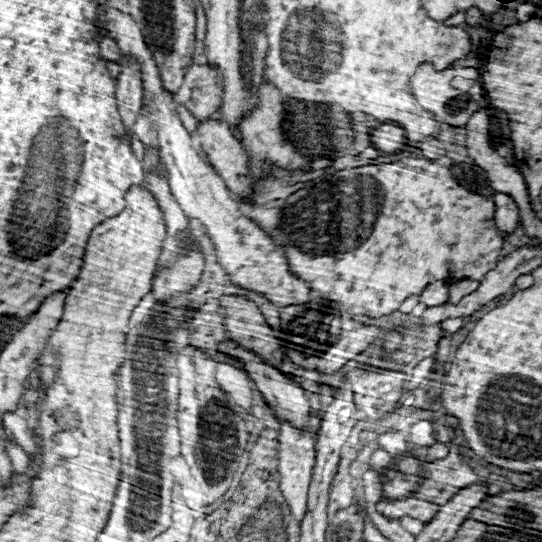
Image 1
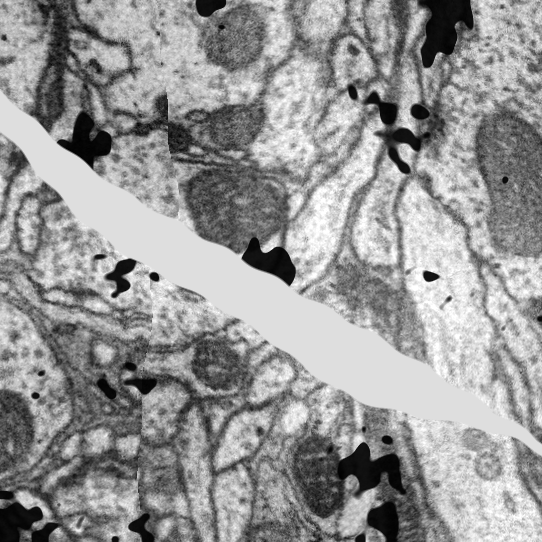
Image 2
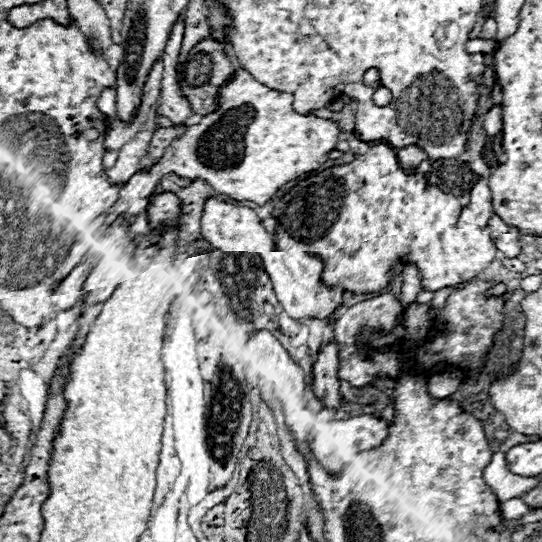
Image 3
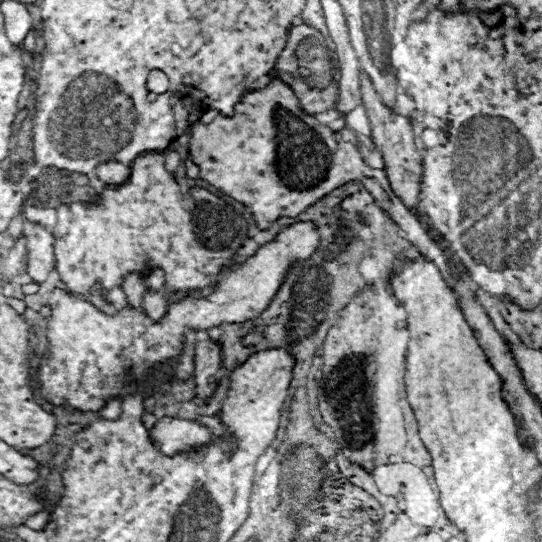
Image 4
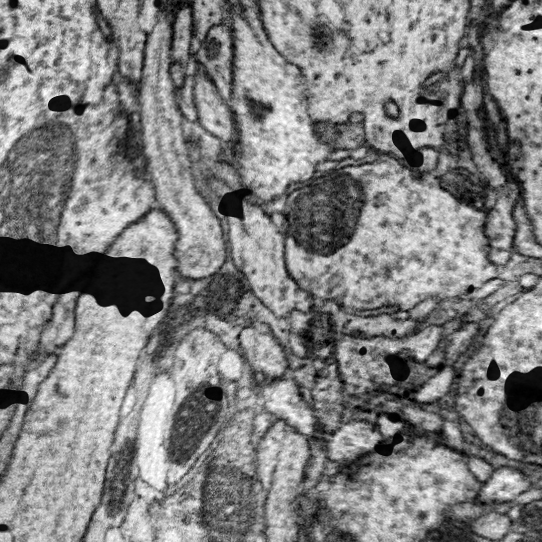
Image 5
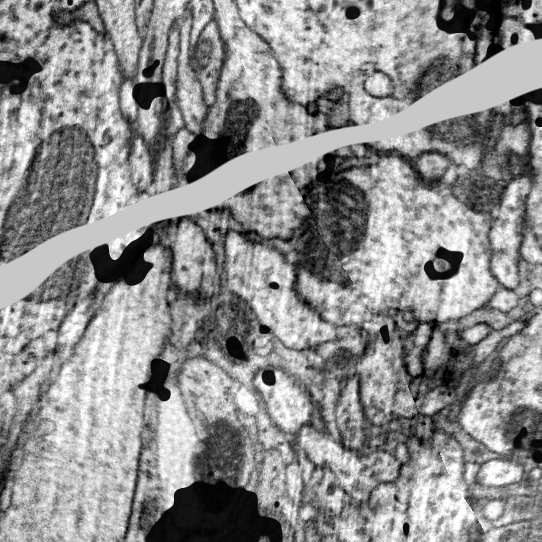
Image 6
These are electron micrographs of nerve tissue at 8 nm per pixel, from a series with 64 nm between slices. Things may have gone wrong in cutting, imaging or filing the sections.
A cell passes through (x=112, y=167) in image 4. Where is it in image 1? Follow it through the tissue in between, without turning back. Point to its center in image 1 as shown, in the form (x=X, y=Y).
(x=432, y=149)

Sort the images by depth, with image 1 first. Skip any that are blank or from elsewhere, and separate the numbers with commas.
1, 2, 5, 6, 3, 4

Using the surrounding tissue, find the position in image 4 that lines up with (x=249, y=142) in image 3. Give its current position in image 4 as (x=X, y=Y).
(x=277, y=149)

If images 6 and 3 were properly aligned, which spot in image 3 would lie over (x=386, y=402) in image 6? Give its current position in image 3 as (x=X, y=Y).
(x=366, y=371)

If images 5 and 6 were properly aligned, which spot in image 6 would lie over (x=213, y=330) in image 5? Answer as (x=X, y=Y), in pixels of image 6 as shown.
(x=219, y=371)

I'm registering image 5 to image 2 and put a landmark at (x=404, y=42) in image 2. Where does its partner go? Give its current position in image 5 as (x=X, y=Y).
(x=157, y=38)

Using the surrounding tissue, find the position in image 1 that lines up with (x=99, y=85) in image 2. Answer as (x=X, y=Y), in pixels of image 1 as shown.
(x=455, y=119)

